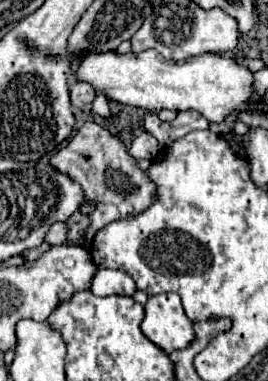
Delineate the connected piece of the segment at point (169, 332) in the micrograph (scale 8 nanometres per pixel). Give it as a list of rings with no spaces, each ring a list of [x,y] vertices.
[[[175,292],[149,298],[141,330],[153,344],[169,354],[187,348],[195,340],[193,322],[185,316],[181,298]]]

